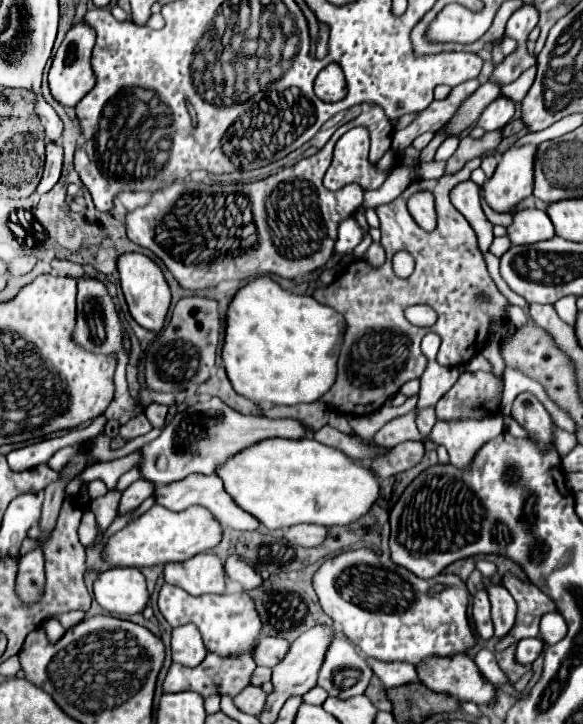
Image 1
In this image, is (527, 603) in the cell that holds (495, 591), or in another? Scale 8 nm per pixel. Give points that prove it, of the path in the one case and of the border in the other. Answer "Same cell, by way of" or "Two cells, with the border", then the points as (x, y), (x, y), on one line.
Two cells, with the border (498, 640), (504, 639), (510, 633), (510, 630), (516, 623), (518, 613), (518, 605), (514, 597), (503, 586)

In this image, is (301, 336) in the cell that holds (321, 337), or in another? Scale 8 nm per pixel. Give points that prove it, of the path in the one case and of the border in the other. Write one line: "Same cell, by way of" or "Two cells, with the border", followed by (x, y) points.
Same cell, by way of (311, 344)

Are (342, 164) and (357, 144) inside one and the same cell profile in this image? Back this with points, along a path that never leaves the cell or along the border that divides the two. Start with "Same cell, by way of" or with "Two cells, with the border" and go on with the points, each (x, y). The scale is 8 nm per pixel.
Same cell, by way of (352, 154)

